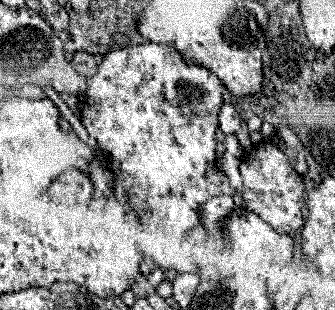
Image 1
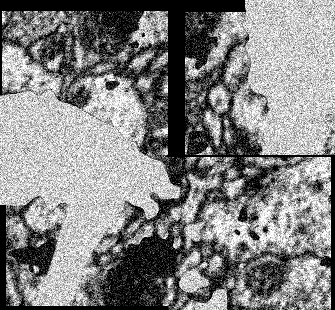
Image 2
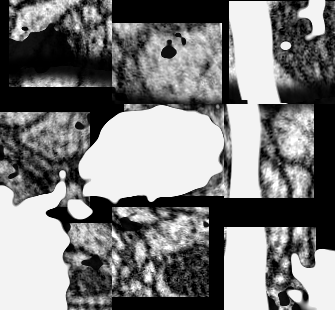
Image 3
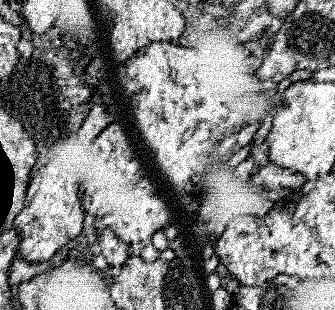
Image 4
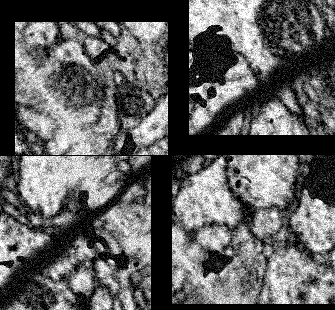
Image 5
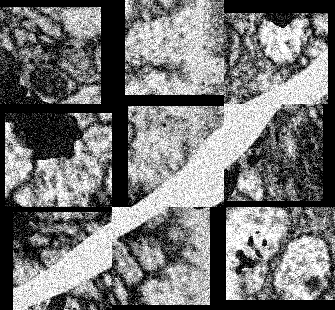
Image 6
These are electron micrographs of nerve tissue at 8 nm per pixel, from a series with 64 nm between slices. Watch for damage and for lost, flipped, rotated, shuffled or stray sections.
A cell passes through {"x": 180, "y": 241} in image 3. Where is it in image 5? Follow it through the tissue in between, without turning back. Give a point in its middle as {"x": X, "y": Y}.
{"x": 176, "y": 279}

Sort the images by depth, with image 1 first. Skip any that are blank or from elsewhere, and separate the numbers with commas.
1, 4, 2, 5, 6, 3

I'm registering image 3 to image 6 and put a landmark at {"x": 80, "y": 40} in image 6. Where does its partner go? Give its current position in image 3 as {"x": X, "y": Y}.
{"x": 124, "y": 51}

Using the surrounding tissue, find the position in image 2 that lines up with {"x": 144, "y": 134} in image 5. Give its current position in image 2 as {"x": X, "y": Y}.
{"x": 34, "y": 82}

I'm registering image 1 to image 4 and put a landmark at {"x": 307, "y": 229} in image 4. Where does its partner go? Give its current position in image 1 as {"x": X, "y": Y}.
{"x": 44, "y": 237}

